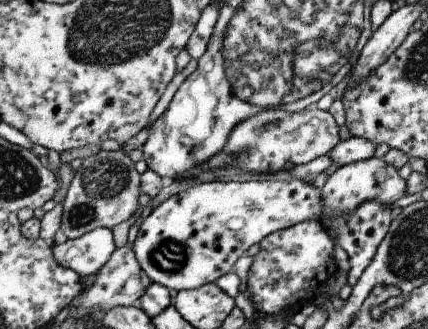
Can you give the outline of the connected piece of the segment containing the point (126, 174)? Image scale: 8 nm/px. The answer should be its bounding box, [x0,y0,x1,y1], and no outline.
[60,150,141,240]

